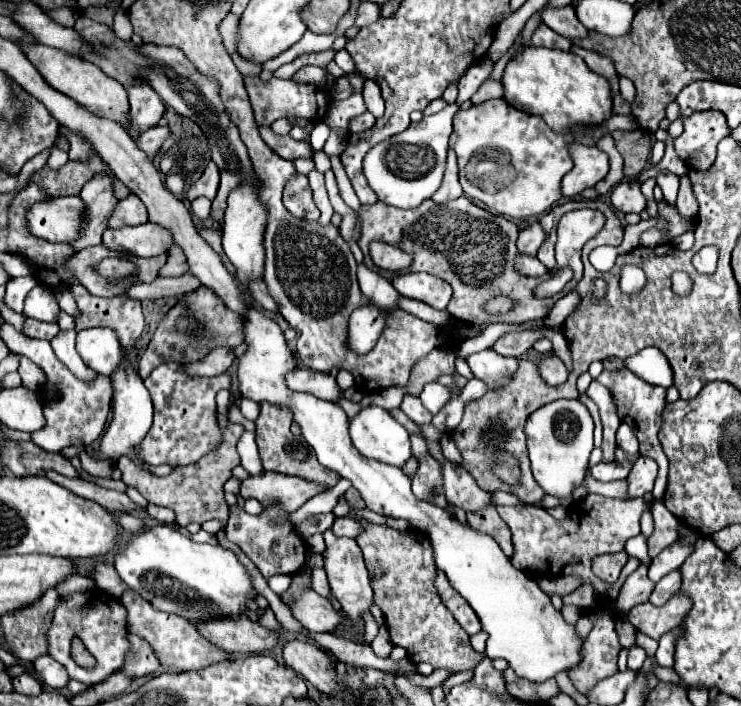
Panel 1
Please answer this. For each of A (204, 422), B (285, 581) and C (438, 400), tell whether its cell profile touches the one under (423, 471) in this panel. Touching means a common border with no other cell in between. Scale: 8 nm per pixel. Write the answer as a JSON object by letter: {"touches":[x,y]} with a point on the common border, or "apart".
{"A":"apart","B":"apart","C":"apart"}

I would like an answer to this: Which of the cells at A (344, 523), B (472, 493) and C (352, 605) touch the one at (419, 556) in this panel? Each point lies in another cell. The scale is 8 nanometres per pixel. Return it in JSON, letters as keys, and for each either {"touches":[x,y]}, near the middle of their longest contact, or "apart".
{"A":{"touches":[354,521]},"B":"apart","C":{"touches":[366,568]}}

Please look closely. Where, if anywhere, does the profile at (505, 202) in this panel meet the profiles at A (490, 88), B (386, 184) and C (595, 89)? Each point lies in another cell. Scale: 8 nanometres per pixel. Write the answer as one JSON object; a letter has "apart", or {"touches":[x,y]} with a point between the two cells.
{"A":{"touches":[490,99]},"B":{"touches":[451,127]},"C":{"touches":[547,123]}}

